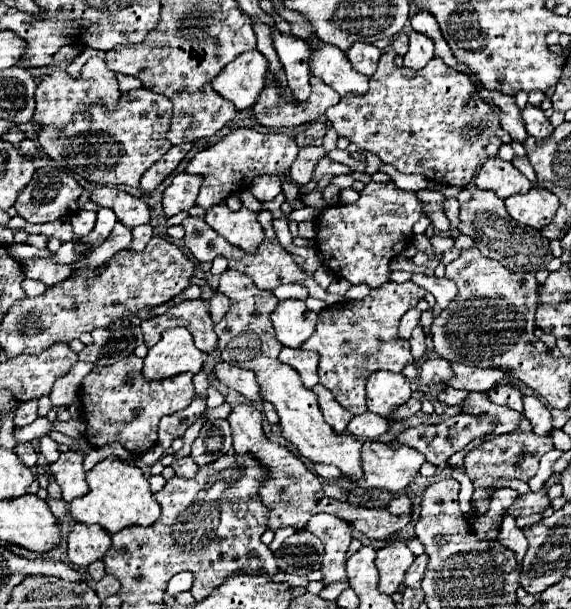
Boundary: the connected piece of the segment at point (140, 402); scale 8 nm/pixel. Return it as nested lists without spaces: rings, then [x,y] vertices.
[[[130,355],[110,367],[94,367],[82,381],[80,387],[80,419],[86,421],[86,441],[92,447],[104,447],[112,441],[118,441],[122,447],[126,447],[132,453],[146,453],[148,449],[152,449],[158,441],[158,421],[164,415],[172,415],[180,409],[186,409],[192,399],[194,399],[194,385],[192,385],[192,373],[182,373],[170,379],[162,379],[162,381],[150,381],[142,375],[142,359],[138,359],[136,355]]]

